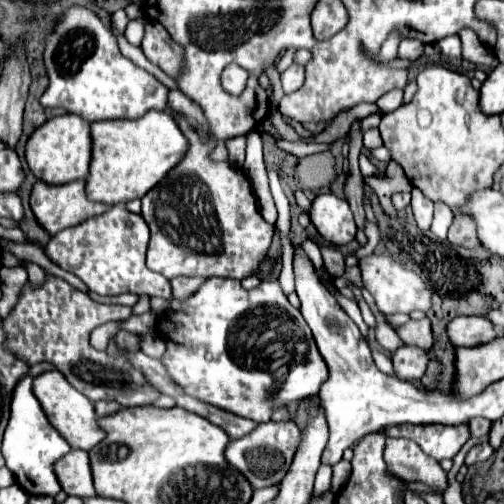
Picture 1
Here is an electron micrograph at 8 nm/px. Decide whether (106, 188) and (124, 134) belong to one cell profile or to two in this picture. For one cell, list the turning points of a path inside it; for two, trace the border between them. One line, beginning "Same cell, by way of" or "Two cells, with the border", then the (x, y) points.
Same cell, by way of (118, 165)

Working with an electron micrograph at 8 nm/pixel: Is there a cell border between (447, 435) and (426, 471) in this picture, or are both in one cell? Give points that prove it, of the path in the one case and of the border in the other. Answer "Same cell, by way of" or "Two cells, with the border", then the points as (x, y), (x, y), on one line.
Two cells, with the border (386, 439), (409, 439), (416, 442), (427, 456), (434, 458), (434, 461), (440, 462)

